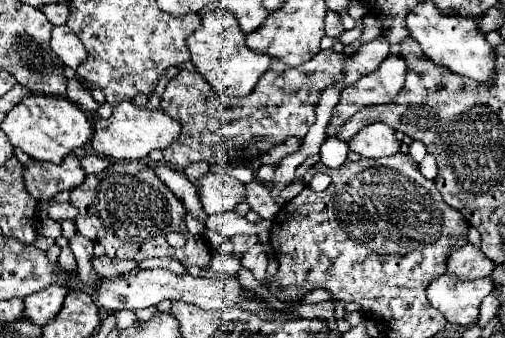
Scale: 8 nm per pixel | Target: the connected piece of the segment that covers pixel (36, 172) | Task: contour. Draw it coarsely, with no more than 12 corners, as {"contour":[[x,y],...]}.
{"contour":[[75,155],[61,165],[35,161],[25,185],[37,201],[49,201],[85,181]]}

